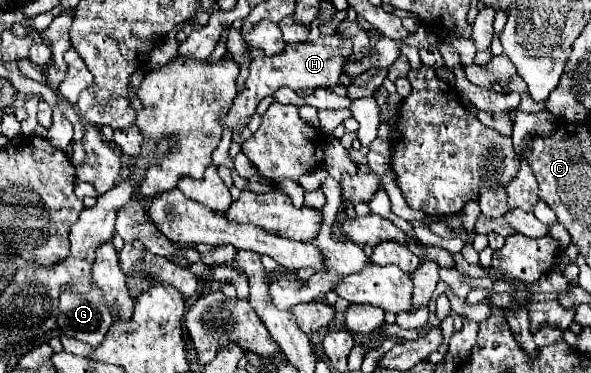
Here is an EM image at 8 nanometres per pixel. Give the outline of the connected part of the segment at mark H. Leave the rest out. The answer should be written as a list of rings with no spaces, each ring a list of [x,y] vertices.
[[[337,34],[331,36],[319,36],[313,44],[287,44],[287,48],[277,56],[265,56],[259,50],[249,50],[251,62],[249,62],[249,76],[245,80],[243,90],[235,96],[231,102],[231,108],[227,116],[221,118],[221,126],[229,130],[237,130],[247,126],[249,118],[255,114],[257,104],[269,96],[275,94],[281,86],[289,86],[291,90],[305,90],[305,88],[323,88],[323,86],[337,86],[341,70],[345,60],[351,56],[351,40],[341,38]]]

